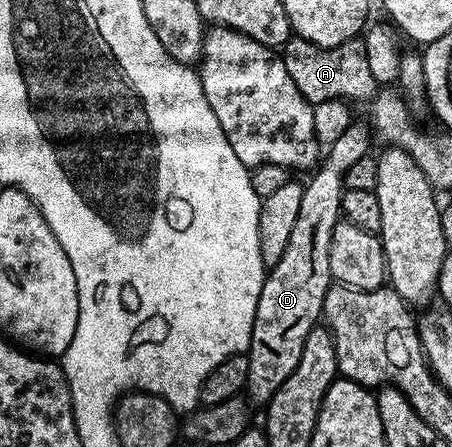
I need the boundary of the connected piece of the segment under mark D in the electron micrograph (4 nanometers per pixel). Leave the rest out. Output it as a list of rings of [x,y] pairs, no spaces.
[[[359,124],[348,126],[340,139],[327,149],[319,168],[311,175],[313,178],[304,186],[302,209],[298,212],[298,224],[294,224],[290,244],[286,246],[282,260],[267,271],[264,287],[258,296],[252,339],[246,351],[246,394],[253,403],[266,404],[274,392],[290,380],[290,372],[294,372],[294,368],[298,368],[298,360],[302,360],[302,348],[310,332],[321,321],[324,297],[334,282],[330,272],[330,242],[334,228],[342,221],[340,209],[348,171],[369,157],[368,149],[372,142],[374,138],[369,127],[367,130]]]

